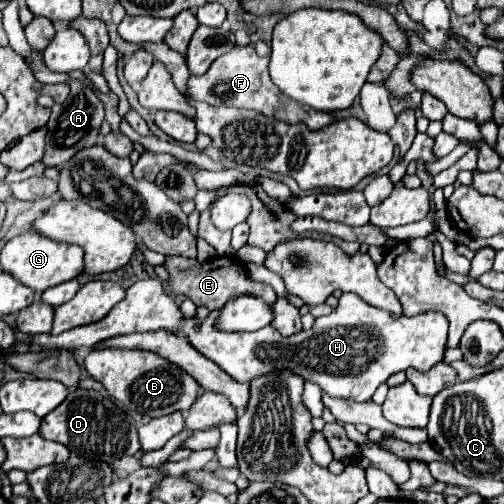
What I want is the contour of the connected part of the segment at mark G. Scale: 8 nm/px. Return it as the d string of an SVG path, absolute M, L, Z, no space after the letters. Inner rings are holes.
M27 230L15 238L11 238L3 250L1 250L1 264L3 270L11 272L21 284L33 288L35 292L45 292L51 286L63 284L67 280L77 278L83 274L85 264L83 264L83 248L77 244L65 244L57 242L51 238L45 238L43 234L39 236L35 230Z

